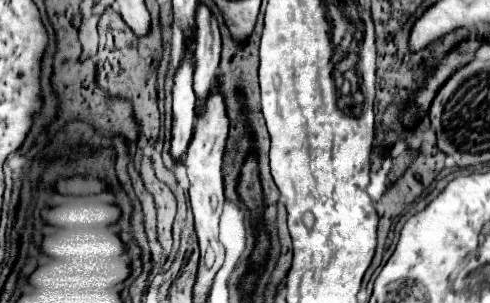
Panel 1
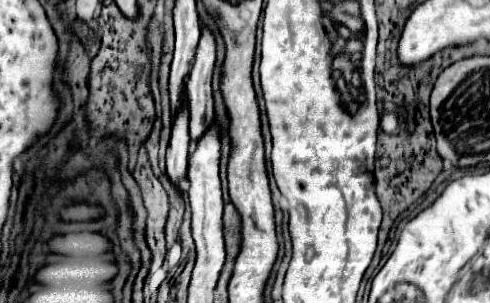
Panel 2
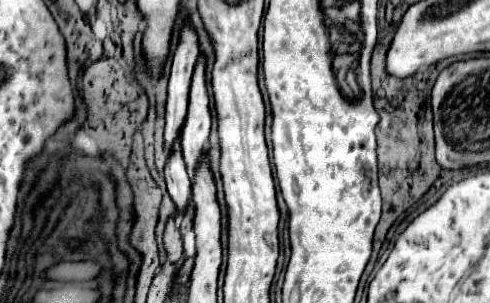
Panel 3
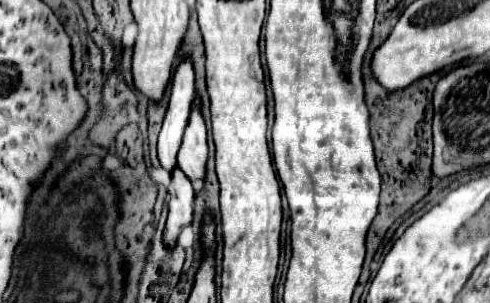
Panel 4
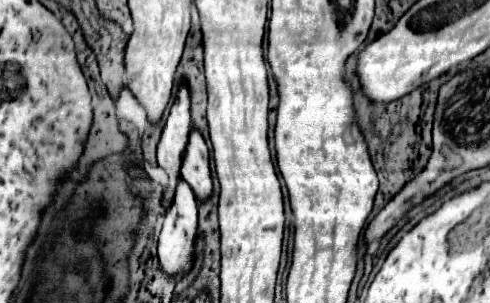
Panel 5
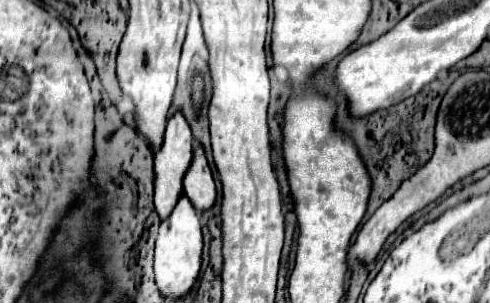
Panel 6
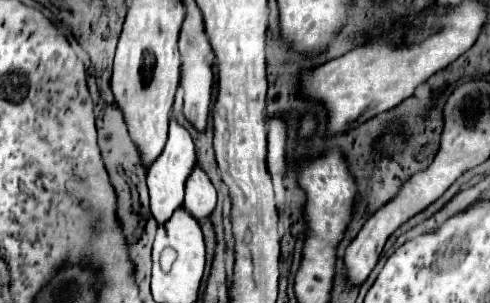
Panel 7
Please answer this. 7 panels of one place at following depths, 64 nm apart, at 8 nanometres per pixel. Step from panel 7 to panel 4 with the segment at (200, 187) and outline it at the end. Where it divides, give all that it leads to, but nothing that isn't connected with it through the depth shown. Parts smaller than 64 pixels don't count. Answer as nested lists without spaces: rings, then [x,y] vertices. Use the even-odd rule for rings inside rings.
[[[194,98],[192,112],[188,126],[184,130],[182,146],[178,150],[178,164],[182,172],[192,180],[192,182],[202,182],[206,176],[206,158],[208,158],[208,144],[206,144],[206,122],[200,112],[200,98]]]

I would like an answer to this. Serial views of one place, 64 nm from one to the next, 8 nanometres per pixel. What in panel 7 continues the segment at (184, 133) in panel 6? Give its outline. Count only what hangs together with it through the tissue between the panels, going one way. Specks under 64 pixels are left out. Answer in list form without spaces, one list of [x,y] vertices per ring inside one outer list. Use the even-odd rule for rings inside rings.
[[[172,120],[172,122],[170,122],[170,130],[168,130],[166,148],[164,148],[164,152],[156,158],[156,162],[150,164],[150,168],[148,168],[150,208],[152,208],[152,214],[154,214],[154,218],[156,218],[158,224],[168,222],[170,216],[174,214],[174,210],[182,206],[182,202],[184,202],[184,184],[186,184],[186,180],[188,180],[188,176],[190,176],[194,164],[196,164],[194,142],[192,142],[188,130]]]

